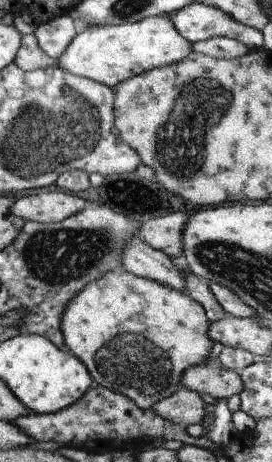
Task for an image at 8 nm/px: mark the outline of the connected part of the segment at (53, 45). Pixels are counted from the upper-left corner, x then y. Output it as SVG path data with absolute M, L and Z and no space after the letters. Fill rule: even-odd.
M60 16L41 22L33 34L36 36L40 49L52 59L58 59L78 35L78 31L72 18Z

